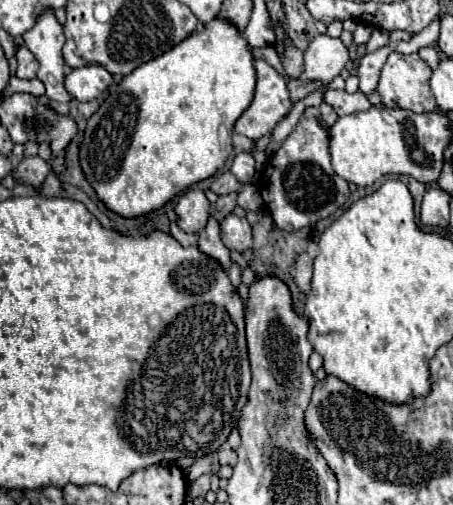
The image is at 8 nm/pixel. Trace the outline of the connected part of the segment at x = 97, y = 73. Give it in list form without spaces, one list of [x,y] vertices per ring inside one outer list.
[[[98,64],[70,70],[64,80],[64,86],[70,92],[70,96],[80,102],[98,98],[110,84],[112,84],[112,74]]]

